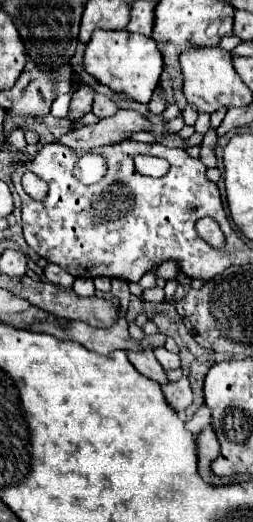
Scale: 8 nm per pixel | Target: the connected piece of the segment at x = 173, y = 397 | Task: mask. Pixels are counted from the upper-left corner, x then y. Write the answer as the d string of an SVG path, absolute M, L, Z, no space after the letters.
M182 375L178 381L168 381L162 385L162 393L166 397L166 401L176 409L182 411L192 403L192 389L190 389L190 381L186 375Z

